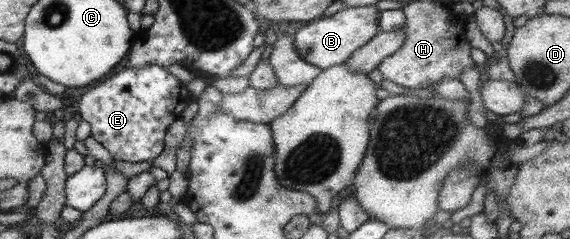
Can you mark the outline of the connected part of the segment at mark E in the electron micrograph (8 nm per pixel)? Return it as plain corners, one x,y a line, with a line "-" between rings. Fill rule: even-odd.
122,65
117,75
101,81
81,95
77,111
90,126
90,136
97,140
113,160
139,163
152,161
163,151
165,131
180,118
181,111
193,101
186,86
158,65
141,68

